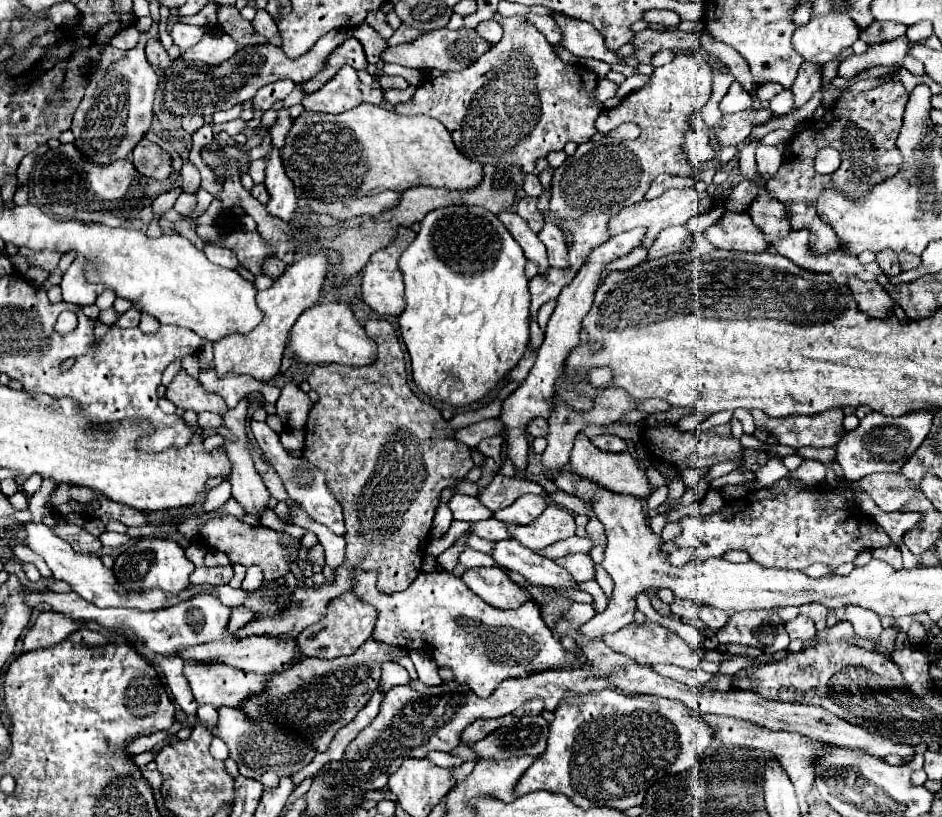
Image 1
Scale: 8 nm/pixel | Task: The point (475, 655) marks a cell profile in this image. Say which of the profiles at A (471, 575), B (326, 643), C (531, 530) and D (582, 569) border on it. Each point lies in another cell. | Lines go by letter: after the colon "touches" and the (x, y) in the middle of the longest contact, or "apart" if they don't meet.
A: touches (489, 603)
B: touches (371, 605)
C: apart
D: apart

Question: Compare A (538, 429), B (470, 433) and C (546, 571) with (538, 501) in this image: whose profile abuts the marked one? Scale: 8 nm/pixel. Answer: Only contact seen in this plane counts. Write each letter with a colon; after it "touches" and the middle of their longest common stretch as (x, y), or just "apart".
A: apart
B: apart
C: apart

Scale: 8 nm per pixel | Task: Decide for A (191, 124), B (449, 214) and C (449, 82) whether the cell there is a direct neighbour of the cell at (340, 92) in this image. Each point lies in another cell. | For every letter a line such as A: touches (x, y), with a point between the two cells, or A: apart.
A: apart
B: apart
C: apart

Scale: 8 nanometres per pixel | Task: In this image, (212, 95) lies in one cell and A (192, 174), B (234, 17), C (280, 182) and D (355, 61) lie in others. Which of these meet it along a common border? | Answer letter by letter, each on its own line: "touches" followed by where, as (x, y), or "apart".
A: apart
B: touches (253, 44)
C: apart
D: touches (325, 62)

